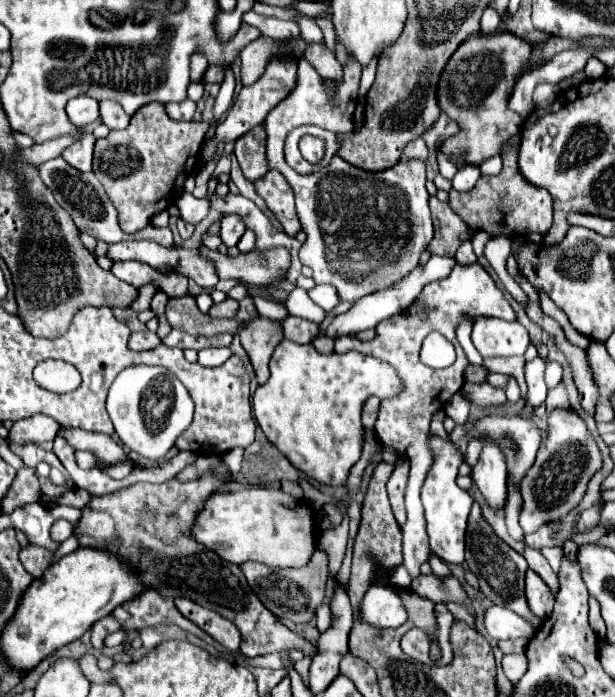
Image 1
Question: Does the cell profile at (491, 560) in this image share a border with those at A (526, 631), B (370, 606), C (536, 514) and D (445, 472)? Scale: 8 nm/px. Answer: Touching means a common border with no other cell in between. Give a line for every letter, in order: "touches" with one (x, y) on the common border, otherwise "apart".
A: touches (517, 614)
B: apart
C: apart
D: touches (465, 530)

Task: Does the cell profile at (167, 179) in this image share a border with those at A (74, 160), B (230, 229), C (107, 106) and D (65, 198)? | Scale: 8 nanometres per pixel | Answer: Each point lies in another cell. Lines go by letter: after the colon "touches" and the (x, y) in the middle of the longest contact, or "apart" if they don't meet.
A: touches (92, 154)
B: apart
C: touches (125, 128)
D: touches (115, 206)

